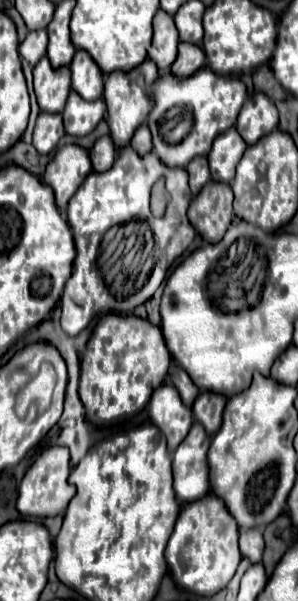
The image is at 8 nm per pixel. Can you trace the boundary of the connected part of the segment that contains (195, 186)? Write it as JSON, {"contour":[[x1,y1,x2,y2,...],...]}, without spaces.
{"contour":[[206,156,194,158,194,160,186,166,186,170,188,170,188,174,190,174,190,190,192,190,192,194,196,196,196,194,202,190,202,186,210,180,210,170,208,170,208,160,206,160]]}

